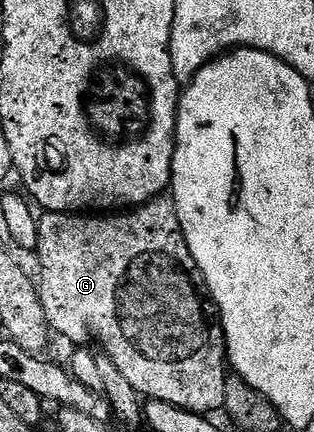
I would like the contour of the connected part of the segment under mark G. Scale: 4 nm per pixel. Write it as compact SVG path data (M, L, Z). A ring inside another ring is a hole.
M159 197L150 200L149 203L143 203L140 207L135 207L133 209L127 210L125 212L127 215L110 215L107 219L85 219L87 216L82 213L63 213L60 211L51 211L49 213L43 214L38 220L38 249L36 252L36 258L38 258L38 267L42 270L42 280L37 280L37 288L39 299L42 302L44 313L46 314L47 321L50 322L51 328L55 332L62 331L65 327L78 327L83 323L96 338L102 342L101 350L108 357L112 357L112 361L116 365L116 369L120 369L120 373L124 373L124 377L128 377L129 383L132 384L132 389L136 389L138 394L145 397L147 400L155 399L156 401L168 401L168 405L176 405L180 409L185 411L194 411L198 415L209 416L210 411L219 410L220 407L220 397L224 393L226 388L226 380L228 378L228 360L226 357L226 335L222 332L222 321L215 308L213 299L210 298L210 292L206 290L206 282L202 276L202 270L196 265L196 261L192 257L192 253L188 249L186 244L186 238L182 232L182 226L178 220L178 210L174 204L173 198L170 197Z

